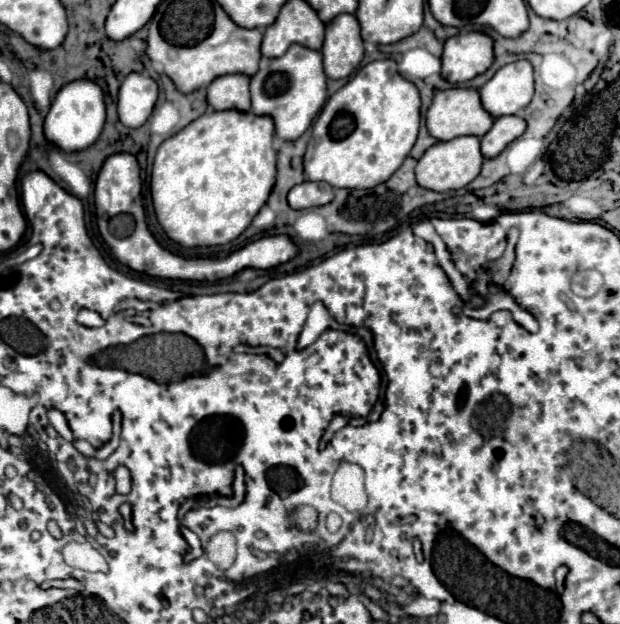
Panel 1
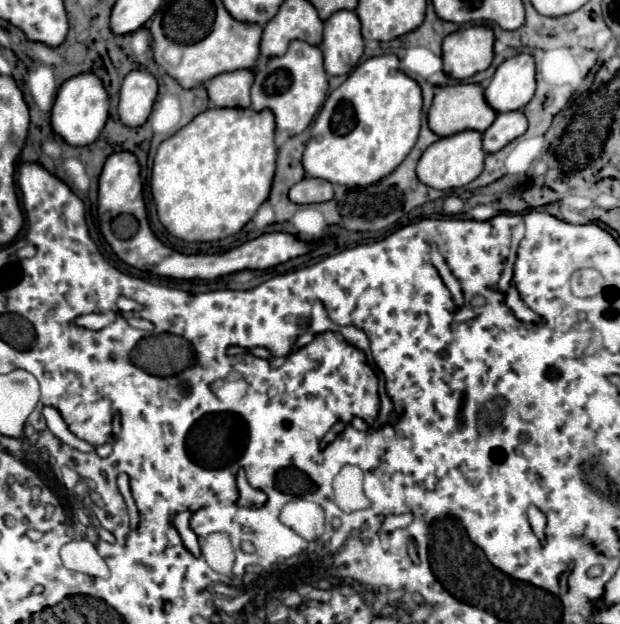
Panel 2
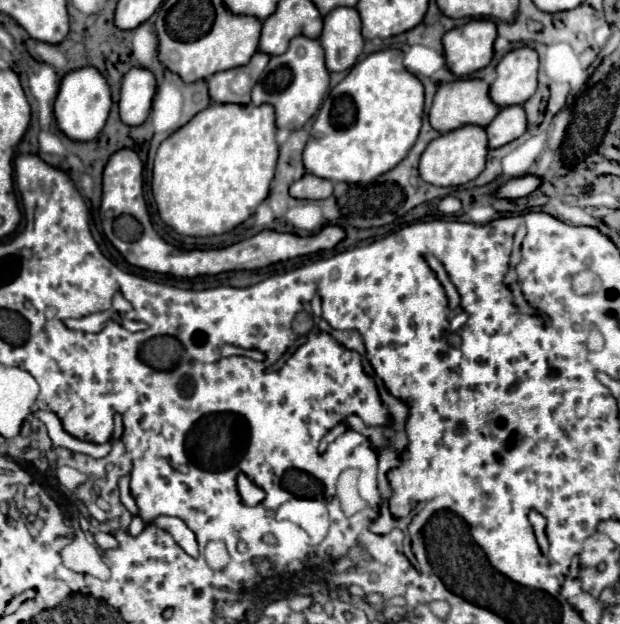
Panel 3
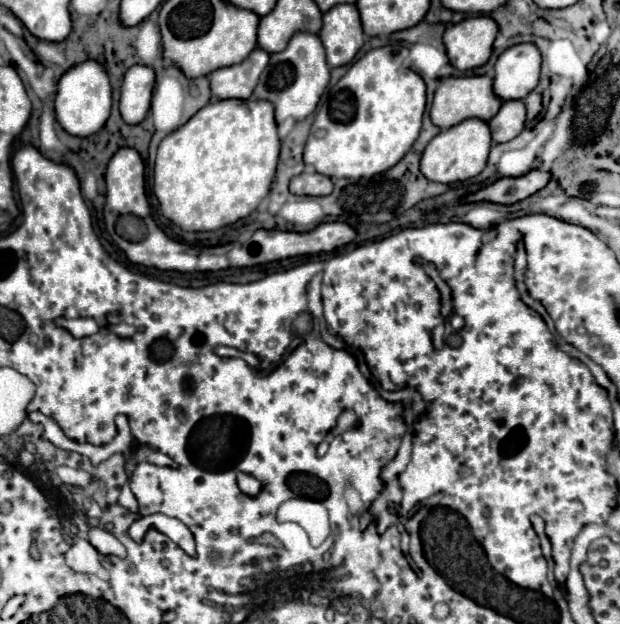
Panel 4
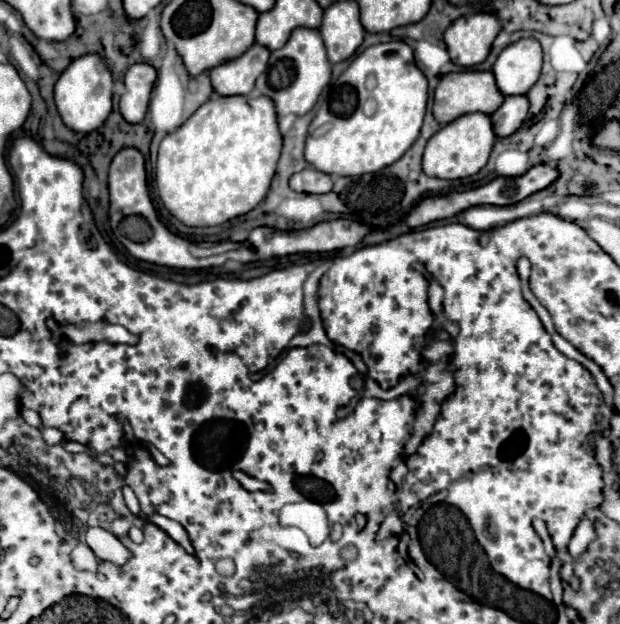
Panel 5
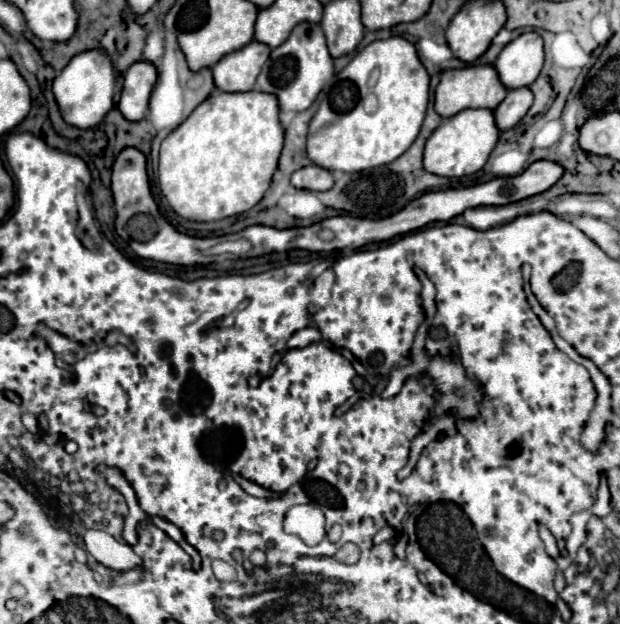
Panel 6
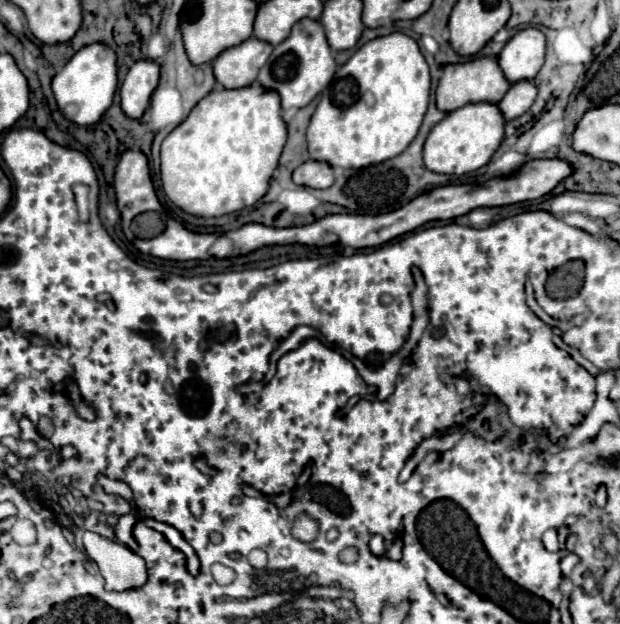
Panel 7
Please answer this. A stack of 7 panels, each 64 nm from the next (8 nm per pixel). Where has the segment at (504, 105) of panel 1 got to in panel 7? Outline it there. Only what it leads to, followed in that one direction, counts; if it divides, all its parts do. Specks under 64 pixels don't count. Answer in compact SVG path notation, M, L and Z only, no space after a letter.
M538 28L516 32L498 54L498 64L510 82L532 80L544 64L546 36Z

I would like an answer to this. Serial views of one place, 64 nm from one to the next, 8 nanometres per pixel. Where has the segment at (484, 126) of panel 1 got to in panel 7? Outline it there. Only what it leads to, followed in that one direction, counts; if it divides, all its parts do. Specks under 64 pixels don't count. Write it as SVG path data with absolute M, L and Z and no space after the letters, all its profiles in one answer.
M480 56L470 62L458 62L458 64L446 64L442 68L442 78L436 88L436 106L442 112L452 112L468 102L500 102L504 92L508 92L510 82L504 76L502 68L498 66L498 60L494 56Z

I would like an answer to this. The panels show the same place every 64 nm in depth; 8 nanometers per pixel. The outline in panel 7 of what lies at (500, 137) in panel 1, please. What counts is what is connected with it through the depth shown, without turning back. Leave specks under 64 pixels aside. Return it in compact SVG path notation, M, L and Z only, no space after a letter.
M532 80L514 82L510 90L506 92L504 100L500 100L498 108L502 110L506 120L514 120L516 116L522 116L534 104L536 94L538 94L538 88L534 86Z

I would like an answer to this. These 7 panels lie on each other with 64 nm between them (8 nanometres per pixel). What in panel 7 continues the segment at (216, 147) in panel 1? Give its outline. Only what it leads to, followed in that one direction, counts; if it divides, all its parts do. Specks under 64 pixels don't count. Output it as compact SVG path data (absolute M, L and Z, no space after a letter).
M258 82L250 84L250 86L244 86L244 88L234 88L234 90L228 90L228 88L214 88L208 96L204 96L194 108L192 112L188 114L188 118L176 126L162 142L162 166L160 166L160 174L162 174L162 186L164 186L164 192L166 196L178 206L182 208L184 212L190 212L190 214L196 214L196 216L222 216L222 214L230 214L230 212L236 212L236 210L242 210L242 208L248 208L248 206L254 206L268 190L268 182L270 182L270 176L272 172L276 170L278 166L278 158L280 158L280 152L284 148L284 142L286 142L286 124L282 120L282 108L280 108L280 96L276 96L276 92L260 86Z

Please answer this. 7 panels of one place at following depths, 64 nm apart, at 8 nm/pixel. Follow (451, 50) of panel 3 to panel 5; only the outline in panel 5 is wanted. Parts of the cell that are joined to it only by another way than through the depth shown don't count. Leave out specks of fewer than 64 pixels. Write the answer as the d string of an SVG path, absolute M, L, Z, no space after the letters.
M474 12L454 20L444 32L450 58L458 66L480 64L500 32L500 20L494 12Z

